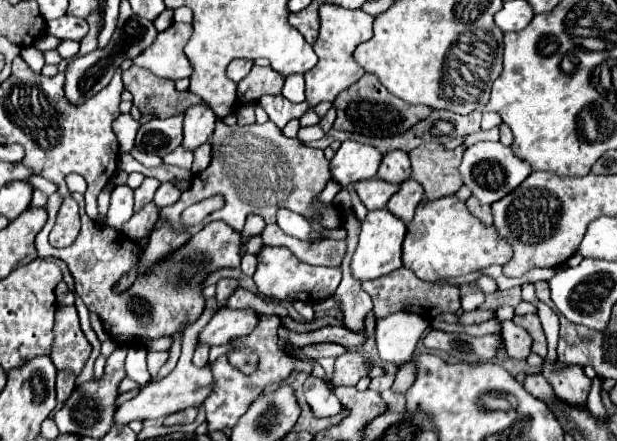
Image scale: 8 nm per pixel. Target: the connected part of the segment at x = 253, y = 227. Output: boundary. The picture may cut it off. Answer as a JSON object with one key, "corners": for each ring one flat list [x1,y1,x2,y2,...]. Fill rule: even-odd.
{"corners":[[249,215,241,232,241,257,246,253,246,243,251,236,260,235,266,223,258,215]]}

